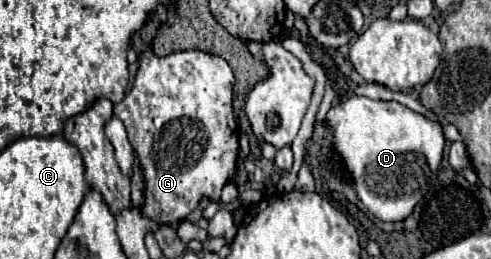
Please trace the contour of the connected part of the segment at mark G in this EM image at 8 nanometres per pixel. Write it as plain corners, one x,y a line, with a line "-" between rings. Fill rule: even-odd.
147,50
141,56
133,88
125,94
123,102
113,106
113,116
125,124
129,142
137,152
145,180
145,200
141,204
141,212
149,220
157,224
177,224
185,220
199,204
201,196
217,200
223,186
233,176
239,152
237,122
231,108
233,84
235,76
227,60
207,52
191,50
159,58

